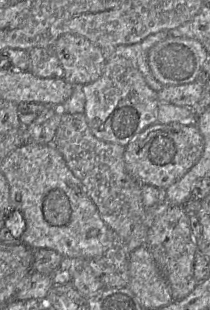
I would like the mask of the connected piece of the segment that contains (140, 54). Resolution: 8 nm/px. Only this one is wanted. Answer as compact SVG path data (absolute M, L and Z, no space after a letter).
M160 31L146 37L141 42L131 45L118 45L113 51L105 51L106 62L109 58L120 56L129 60L144 76L147 85L154 91L160 91L164 86L152 74L148 63L148 52L158 42L169 36L169 31Z

